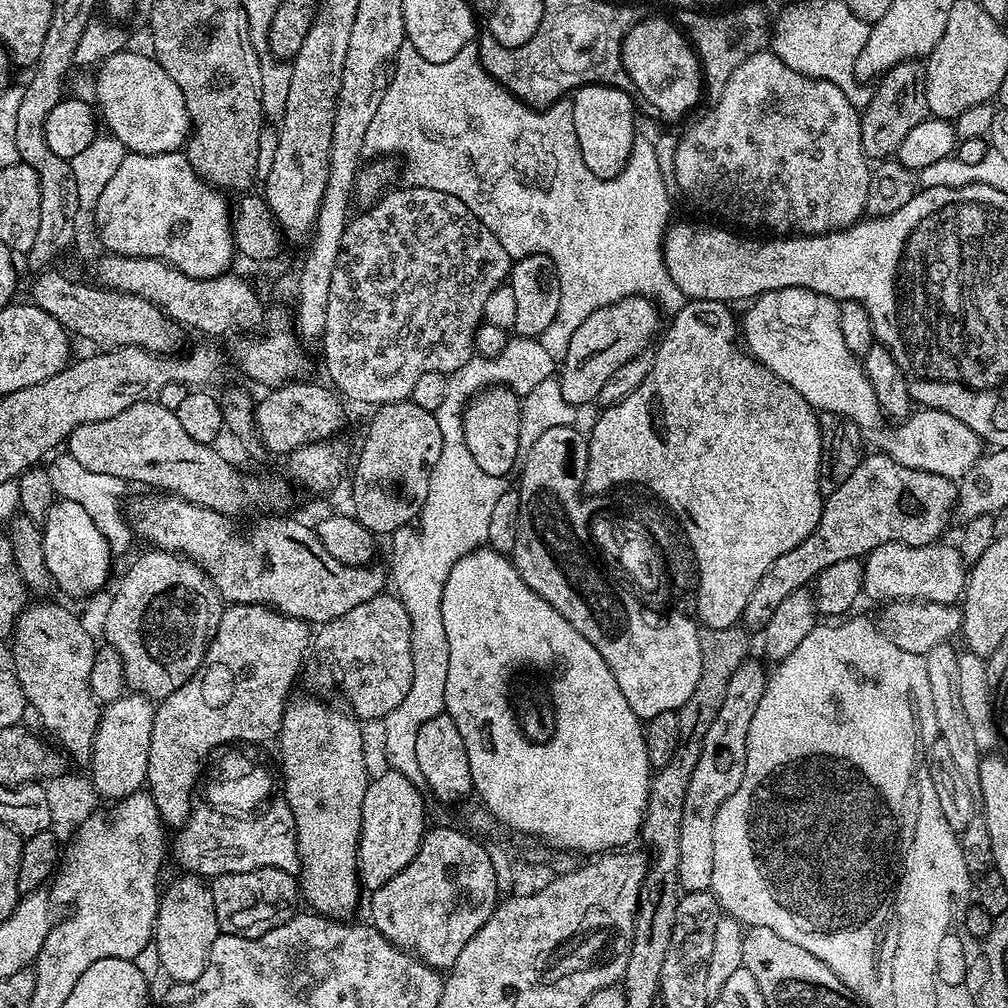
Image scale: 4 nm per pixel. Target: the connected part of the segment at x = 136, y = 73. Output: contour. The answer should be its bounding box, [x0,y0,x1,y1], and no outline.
[94,51,193,156]

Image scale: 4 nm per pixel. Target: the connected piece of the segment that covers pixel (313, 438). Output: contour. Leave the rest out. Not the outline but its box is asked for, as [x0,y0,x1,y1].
[255,382,344,454]

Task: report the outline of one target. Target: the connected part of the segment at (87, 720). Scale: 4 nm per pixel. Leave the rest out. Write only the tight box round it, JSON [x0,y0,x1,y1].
[10,603,101,761]

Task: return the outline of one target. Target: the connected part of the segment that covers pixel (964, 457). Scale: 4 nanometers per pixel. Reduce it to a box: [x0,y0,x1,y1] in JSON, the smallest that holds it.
[742,288,982,478]

